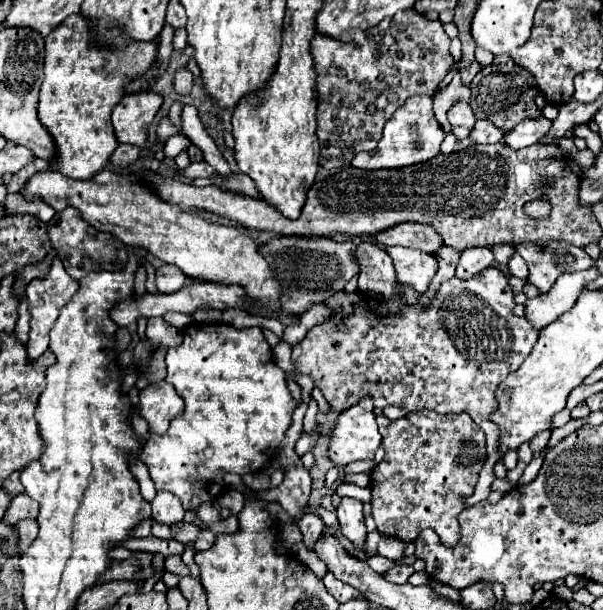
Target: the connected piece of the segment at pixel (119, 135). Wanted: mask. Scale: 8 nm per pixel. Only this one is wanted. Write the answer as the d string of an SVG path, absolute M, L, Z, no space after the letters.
M156 91L126 95L112 111L112 125L118 143L136 147L148 145L148 127L160 111L164 99Z

